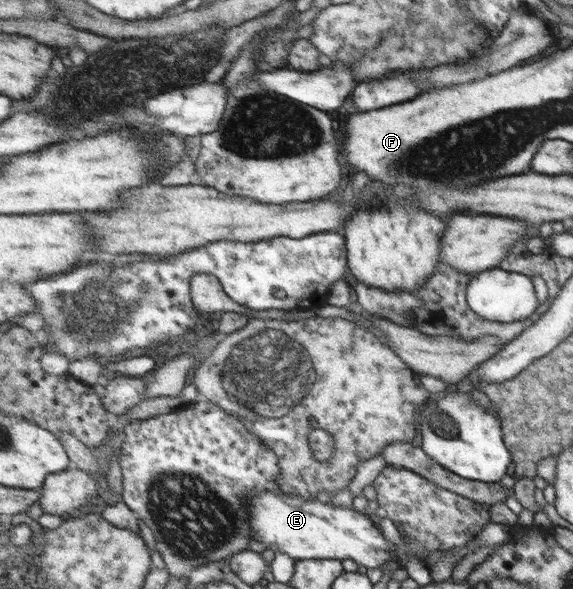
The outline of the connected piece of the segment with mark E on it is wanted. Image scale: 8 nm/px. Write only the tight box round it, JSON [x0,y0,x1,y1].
[247,489,401,568]

